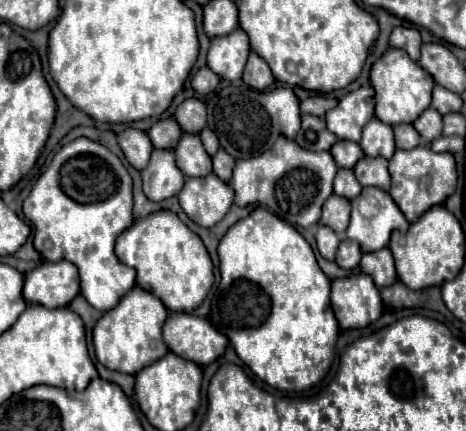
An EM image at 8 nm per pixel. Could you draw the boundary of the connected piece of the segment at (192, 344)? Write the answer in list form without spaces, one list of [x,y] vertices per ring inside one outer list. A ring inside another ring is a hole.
[[[172,312],[164,324],[164,342],[168,350],[176,352],[180,358],[206,366],[224,354],[228,338],[206,318]]]

